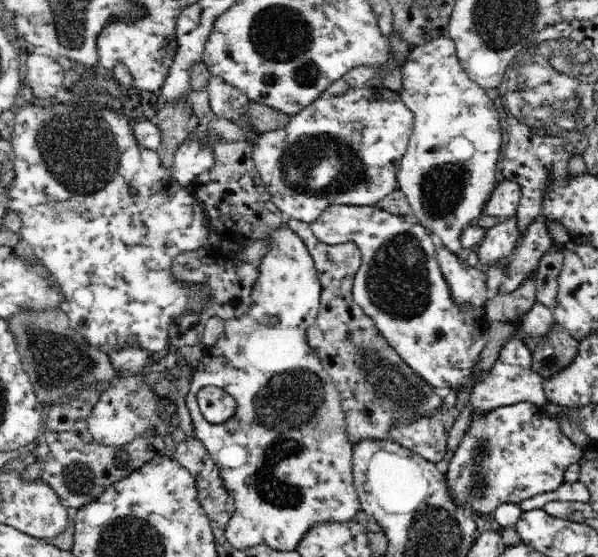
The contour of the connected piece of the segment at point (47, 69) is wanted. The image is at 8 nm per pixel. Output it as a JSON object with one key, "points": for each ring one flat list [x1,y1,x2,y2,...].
{"points":[[33,53,27,57,27,77,25,85,42,99,62,92,65,72,55,57,45,53]]}

